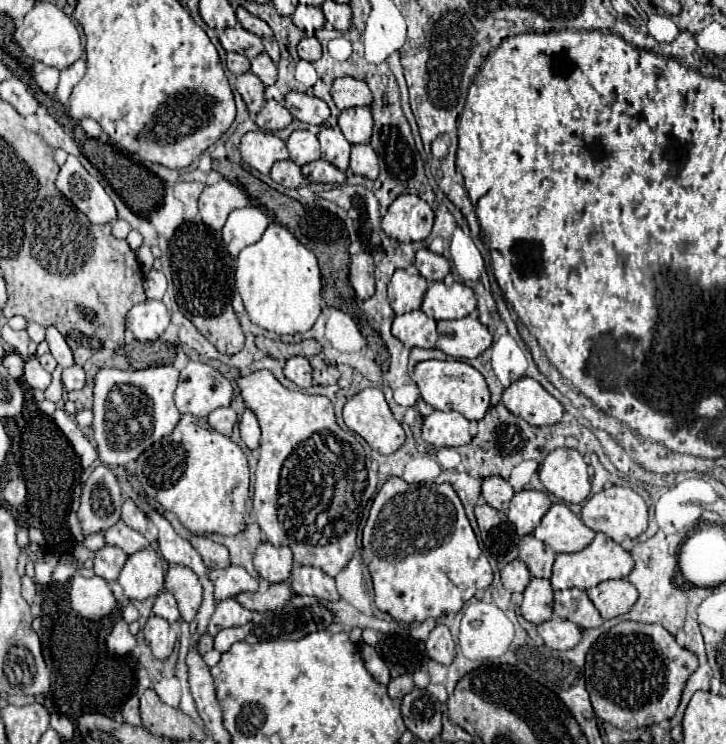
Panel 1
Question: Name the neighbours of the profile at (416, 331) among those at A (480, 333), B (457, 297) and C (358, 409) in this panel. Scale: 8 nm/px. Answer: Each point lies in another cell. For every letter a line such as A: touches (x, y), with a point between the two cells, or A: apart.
A: touches (437, 334)
B: touches (428, 315)
C: apart

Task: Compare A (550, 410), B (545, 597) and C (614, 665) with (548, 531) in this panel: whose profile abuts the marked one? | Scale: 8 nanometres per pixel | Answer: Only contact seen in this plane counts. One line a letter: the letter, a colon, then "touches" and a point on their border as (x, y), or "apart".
A: apart
B: apart
C: apart

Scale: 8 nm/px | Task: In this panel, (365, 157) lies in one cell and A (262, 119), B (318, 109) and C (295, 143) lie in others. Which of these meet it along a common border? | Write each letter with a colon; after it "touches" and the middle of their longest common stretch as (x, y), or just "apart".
A: apart
B: apart
C: apart

